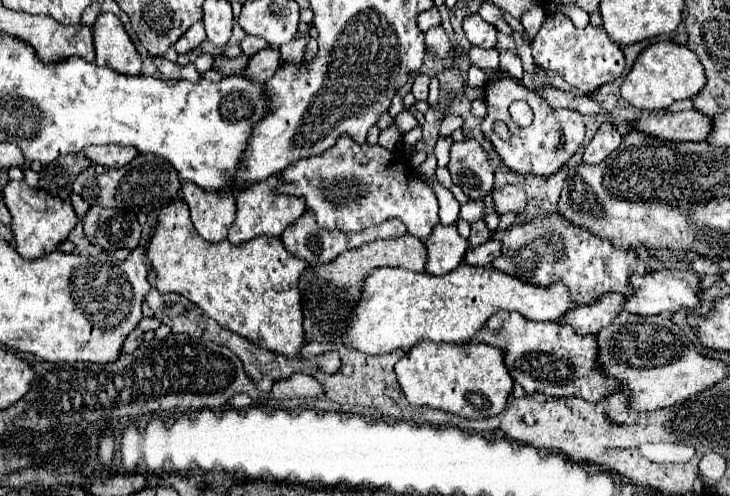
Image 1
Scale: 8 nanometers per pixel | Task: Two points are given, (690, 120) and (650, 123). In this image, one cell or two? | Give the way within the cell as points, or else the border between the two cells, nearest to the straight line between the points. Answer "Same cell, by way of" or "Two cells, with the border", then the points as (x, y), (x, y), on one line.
Same cell, by way of (665, 120), (656, 127)

